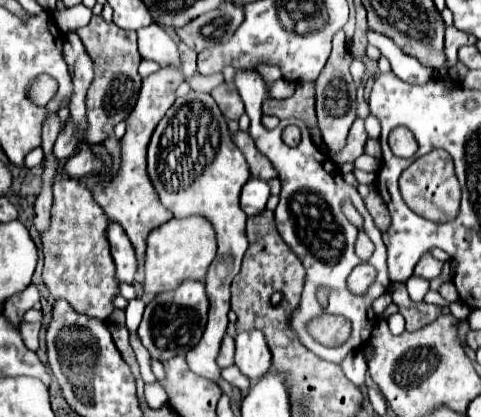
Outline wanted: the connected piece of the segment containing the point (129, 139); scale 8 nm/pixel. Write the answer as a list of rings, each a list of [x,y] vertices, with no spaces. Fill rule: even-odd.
[[[161,68],[161,70],[157,70],[155,74],[151,74],[151,76],[147,76],[143,80],[139,100],[137,100],[133,112],[127,118],[127,132],[125,132],[125,136],[121,140],[121,150],[123,150],[121,168],[117,170],[115,178],[105,188],[101,188],[95,178],[85,180],[85,186],[93,192],[93,198],[105,210],[107,218],[113,220],[113,222],[119,222],[123,226],[125,234],[129,236],[129,240],[131,240],[131,244],[135,248],[139,266],[143,264],[143,258],[145,258],[145,246],[147,246],[145,240],[147,240],[149,232],[173,218],[173,214],[167,208],[161,206],[155,188],[151,186],[151,180],[147,176],[145,154],[147,154],[147,144],[149,144],[149,138],[151,138],[155,126],[165,116],[165,112],[173,106],[173,102],[177,98],[175,90],[179,88],[179,84],[183,80],[185,80],[183,74],[179,70],[175,70],[175,68]]]

